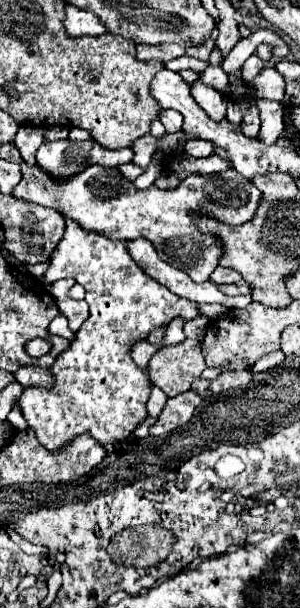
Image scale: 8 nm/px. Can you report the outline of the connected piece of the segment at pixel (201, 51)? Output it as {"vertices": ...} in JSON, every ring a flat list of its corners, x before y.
{"vertices":[[209,37,209,40,205,40,203,44,197,44,197,46,189,46,185,50,187,56,193,56,197,60,208,61,211,50,215,47,215,40]]}

